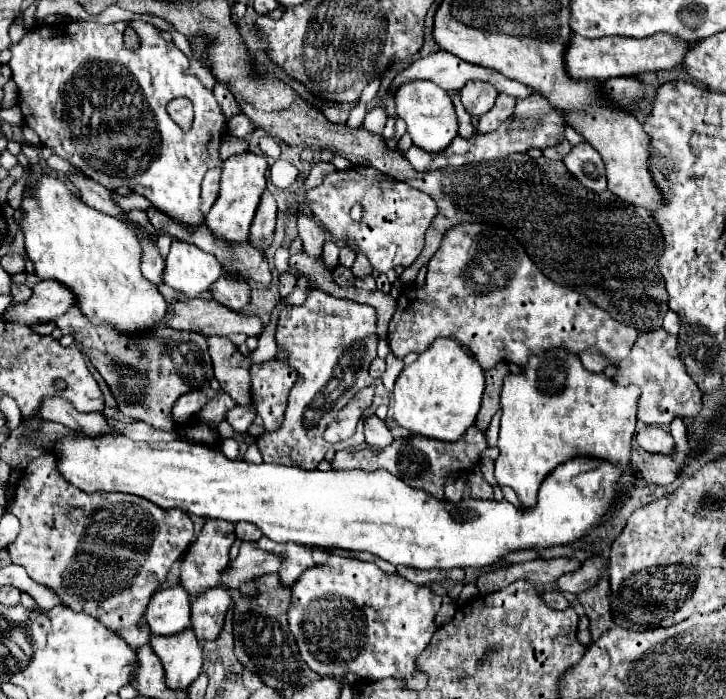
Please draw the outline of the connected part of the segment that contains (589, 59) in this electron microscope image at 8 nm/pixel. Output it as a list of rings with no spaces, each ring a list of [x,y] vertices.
[[[574,34],[570,38],[570,46],[566,48],[564,54],[564,64],[566,72],[574,80],[586,80],[586,78],[596,78],[596,80],[608,80],[616,76],[636,76],[642,72],[650,70],[670,70],[676,64],[682,64],[684,54],[686,54],[688,42],[676,40],[670,34],[654,34],[650,38],[622,38],[622,36],[610,36],[610,38],[582,38]]]

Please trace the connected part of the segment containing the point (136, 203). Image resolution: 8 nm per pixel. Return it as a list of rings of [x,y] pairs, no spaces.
[[[113,192],[112,197],[124,210],[132,210],[132,208],[142,208],[142,210],[146,210],[146,208],[152,206],[152,204],[150,204],[146,198],[142,198],[140,194],[121,196]]]

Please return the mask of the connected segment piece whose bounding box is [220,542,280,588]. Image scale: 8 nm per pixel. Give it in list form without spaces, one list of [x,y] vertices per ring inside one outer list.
[[[240,544],[238,558],[230,564],[228,570],[224,570],[220,584],[224,588],[240,588],[240,584],[248,578],[260,578],[264,574],[272,574],[280,568],[278,554],[266,552],[256,548],[254,544]]]

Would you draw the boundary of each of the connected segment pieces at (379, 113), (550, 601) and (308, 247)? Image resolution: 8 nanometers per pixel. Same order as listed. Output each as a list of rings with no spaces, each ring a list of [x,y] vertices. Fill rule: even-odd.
[[[376,106],[376,108],[372,108],[372,110],[366,114],[362,126],[364,126],[368,132],[372,132],[372,134],[382,134],[382,128],[384,128],[386,120],[388,120],[386,110],[384,110],[382,106]]]
[[[542,592],[540,594],[540,598],[550,606],[550,608],[556,608],[556,610],[564,610],[564,608],[568,608],[568,600],[560,594],[560,592]]]
[[[298,212],[296,214],[296,222],[298,222],[298,232],[304,244],[304,250],[312,256],[320,256],[322,254],[322,246],[324,246],[324,238],[326,238],[326,230],[322,230],[322,224],[314,222],[314,218]]]

